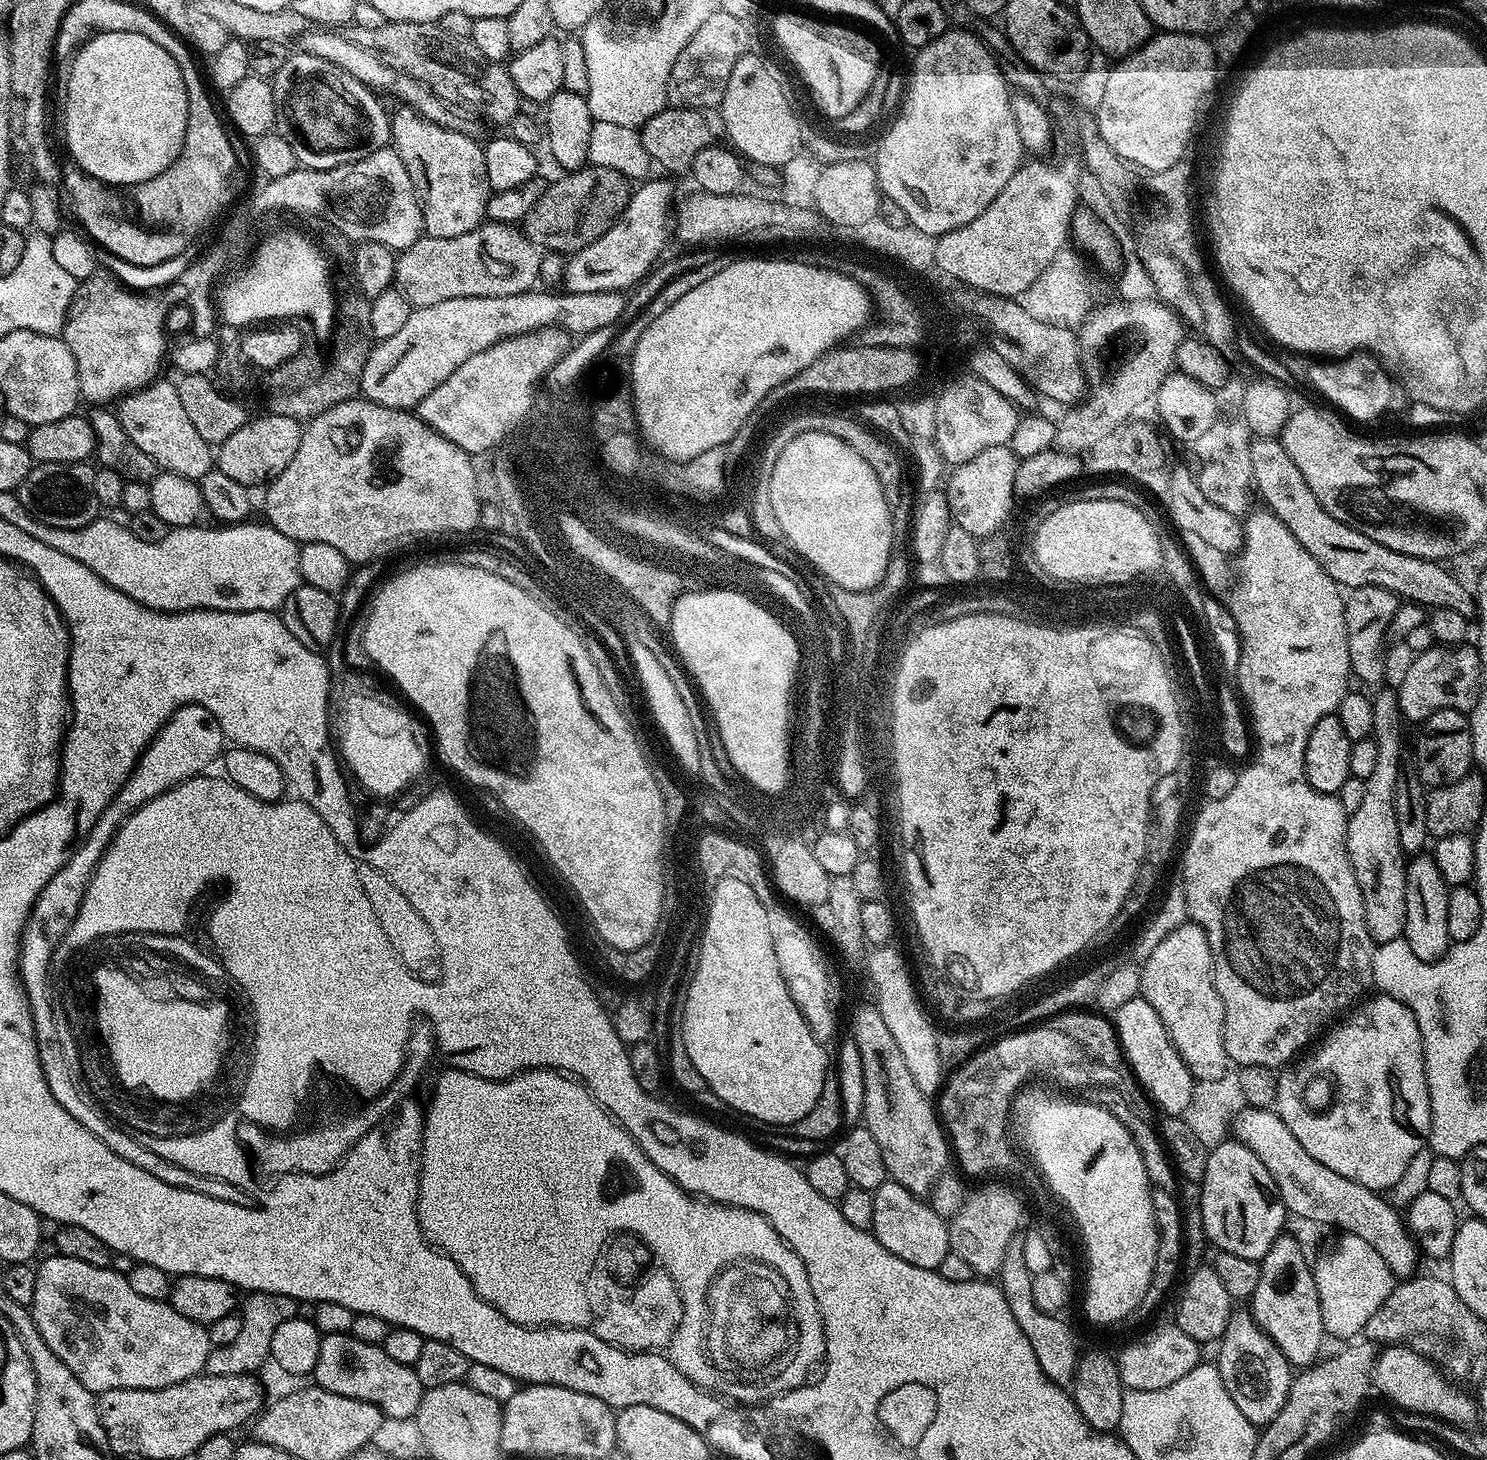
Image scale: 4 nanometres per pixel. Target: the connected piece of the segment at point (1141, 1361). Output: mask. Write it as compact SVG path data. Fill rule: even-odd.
M1175 1322L1160 1324L1153 1332L1145 1334L1141 1340L1128 1344L1117 1357L1119 1378L1125 1389L1158 1390L1185 1377L1190 1370L1201 1363L1202 1344L1190 1338Z

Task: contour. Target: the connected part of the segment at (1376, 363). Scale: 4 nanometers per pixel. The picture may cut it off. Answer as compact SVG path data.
M1357 352L1349 356L1320 360L1308 370L1308 380L1313 388L1342 414L1343 412L1360 424L1377 421L1377 416L1386 411L1392 402L1391 375L1382 362L1368 352Z

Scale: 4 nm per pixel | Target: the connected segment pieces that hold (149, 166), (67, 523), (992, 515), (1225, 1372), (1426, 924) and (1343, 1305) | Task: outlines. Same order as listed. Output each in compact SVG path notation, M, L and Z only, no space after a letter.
M99 32L99 34L81 48L80 52L72 60L72 69L68 75L68 83L63 89L64 92L64 140L68 143L68 152L72 155L71 163L85 175L92 177L105 186L112 184L129 184L135 186L162 174L174 158L182 150L182 142L186 134L186 82L182 82L182 70L158 42L150 42L142 34L130 34L129 32Z
M50 462L33 463L26 482L18 489L18 495L24 509L38 522L51 528L74 530L94 522L101 515L102 507L94 492L94 474L96 468L91 463L67 464Z
M1008 444L990 446L990 450L982 450L982 454L970 458L970 462L955 465L946 480L946 495L952 524L961 527L975 538L991 536L993 532L1001 531L1012 512L1012 502L1017 499L1017 467L1018 458Z
M1233 1311L1218 1341L1220 1357L1214 1360L1227 1393L1247 1420L1258 1428L1267 1426L1284 1406L1292 1386L1294 1370L1275 1342L1262 1331L1251 1311Z
M1413 855L1404 869L1406 874L1406 926L1403 939L1408 941L1412 955L1421 962L1435 962L1448 953L1450 941L1446 930L1446 902L1450 886L1442 878L1431 855Z
M1347 1234L1337 1237L1332 1249L1320 1261L1315 1261L1312 1277L1318 1290L1325 1333L1329 1337L1337 1336L1341 1342L1348 1342L1363 1333L1366 1322L1370 1322L1374 1310L1378 1310L1378 1306L1390 1298L1398 1280L1393 1276L1390 1266L1382 1262L1382 1254L1378 1254L1378 1250L1374 1250L1366 1238Z

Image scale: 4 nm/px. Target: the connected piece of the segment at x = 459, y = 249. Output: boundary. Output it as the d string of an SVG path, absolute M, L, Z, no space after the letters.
M489 221L455 238L421 235L397 255L393 285L415 308L450 298L508 297L537 287L541 262L539 249L521 229Z

